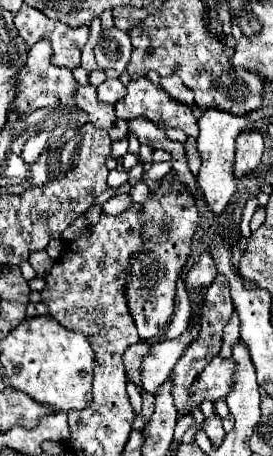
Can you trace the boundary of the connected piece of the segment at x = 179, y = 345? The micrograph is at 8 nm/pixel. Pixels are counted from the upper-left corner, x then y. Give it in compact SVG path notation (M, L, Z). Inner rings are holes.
M195 309L195 325L189 325L181 337L151 345L151 351L141 365L145 391L149 393L159 391L159 385L163 385L163 381L167 381L167 377L171 375L175 361L183 355L183 349L187 349L187 345L191 345L191 341L199 337L199 329L201 329L201 309Z

